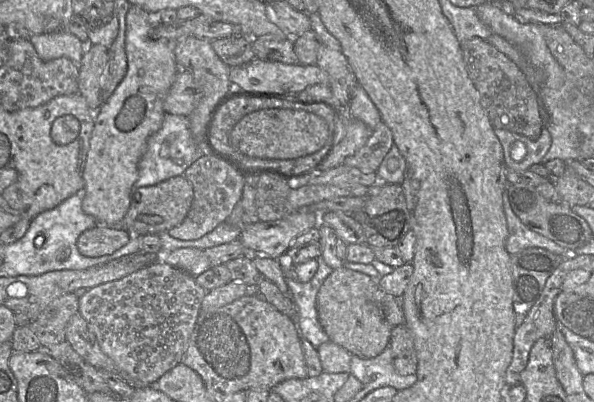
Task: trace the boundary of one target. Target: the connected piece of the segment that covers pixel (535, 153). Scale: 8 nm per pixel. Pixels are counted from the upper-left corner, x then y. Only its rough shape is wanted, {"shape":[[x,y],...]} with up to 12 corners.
{"shape":[[546,127],[535,140],[494,128],[506,166],[540,163],[552,142]]}

